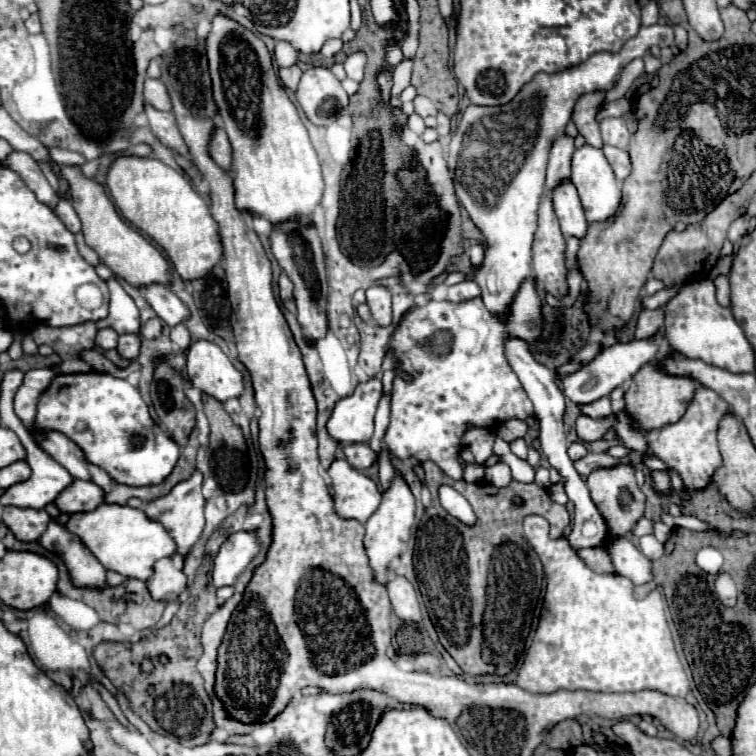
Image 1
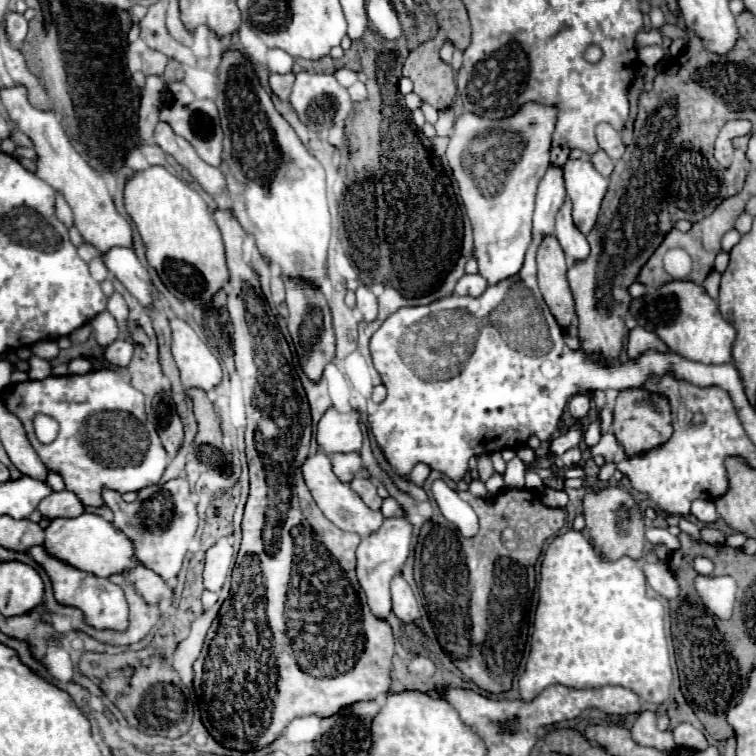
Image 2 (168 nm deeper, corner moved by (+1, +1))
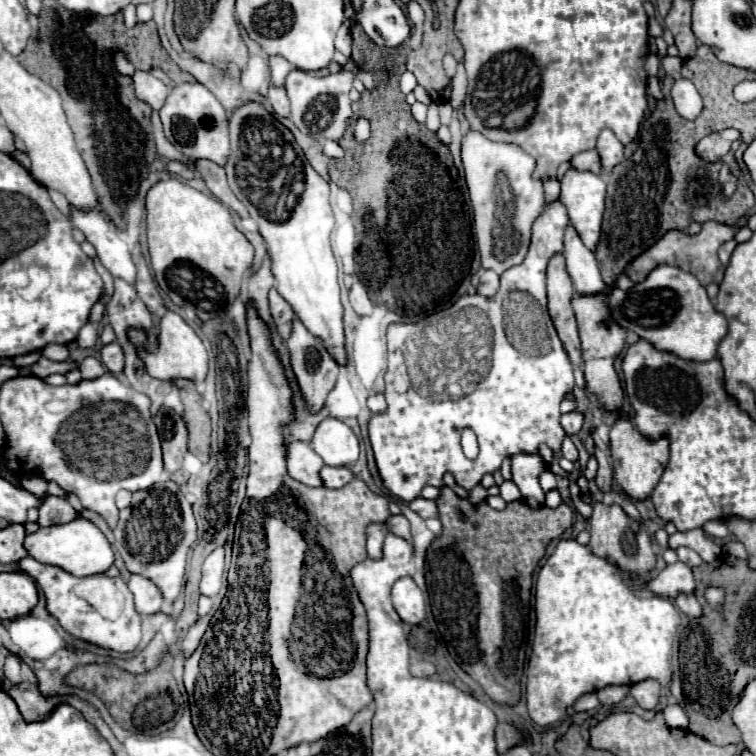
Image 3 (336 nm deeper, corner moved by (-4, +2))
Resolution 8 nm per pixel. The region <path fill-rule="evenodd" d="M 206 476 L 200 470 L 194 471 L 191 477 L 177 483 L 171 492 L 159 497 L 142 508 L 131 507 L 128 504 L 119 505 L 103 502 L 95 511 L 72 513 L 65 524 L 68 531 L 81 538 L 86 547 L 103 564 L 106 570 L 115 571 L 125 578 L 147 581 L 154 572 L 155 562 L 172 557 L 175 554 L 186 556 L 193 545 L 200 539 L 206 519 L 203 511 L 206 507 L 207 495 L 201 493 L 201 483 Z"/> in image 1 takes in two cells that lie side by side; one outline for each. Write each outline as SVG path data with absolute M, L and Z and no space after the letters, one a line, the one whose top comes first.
M196 470L191 474L189 479L177 483L171 489L170 493L164 497L155 499L155 501L151 501L151 503L146 503L143 507L149 519L159 521L159 523L165 526L167 533L173 537L177 545L176 554L182 556L186 556L191 551L193 545L200 539L205 528L206 519L203 511L206 507L207 495L203 497L203 493L201 493L203 479L206 479L206 476L200 470Z
M103 502L95 511L72 513L64 523L68 531L81 538L86 547L95 555L95 558L103 564L106 570L115 571L125 578L141 579L147 581L154 572L155 562L172 557L176 554L177 545L163 524L149 519L144 508L131 507L128 504L119 505Z

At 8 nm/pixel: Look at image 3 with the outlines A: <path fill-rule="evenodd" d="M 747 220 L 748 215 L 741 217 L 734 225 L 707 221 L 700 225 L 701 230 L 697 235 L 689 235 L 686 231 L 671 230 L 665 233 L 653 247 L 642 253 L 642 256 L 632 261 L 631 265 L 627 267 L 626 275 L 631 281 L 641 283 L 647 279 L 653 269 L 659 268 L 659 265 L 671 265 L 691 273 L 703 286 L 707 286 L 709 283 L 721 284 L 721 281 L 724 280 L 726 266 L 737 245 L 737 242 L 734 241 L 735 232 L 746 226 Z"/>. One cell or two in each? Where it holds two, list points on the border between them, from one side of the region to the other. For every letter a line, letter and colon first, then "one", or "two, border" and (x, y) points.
A: two, border (733, 239), (726, 240), (717, 249), (717, 258), (725, 266)

